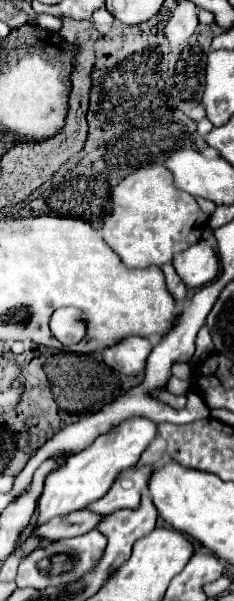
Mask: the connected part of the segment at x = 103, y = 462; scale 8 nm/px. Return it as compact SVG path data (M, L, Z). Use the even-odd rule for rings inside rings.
M128 418L108 434L96 438L86 450L80 450L78 454L70 456L62 468L56 468L46 476L44 492L38 502L38 518L34 528L42 526L44 522L56 516L66 516L70 512L84 510L88 508L88 504L102 498L110 490L120 470L134 466L140 460L140 454L150 446L154 436L156 436L154 422L150 422L148 418Z

